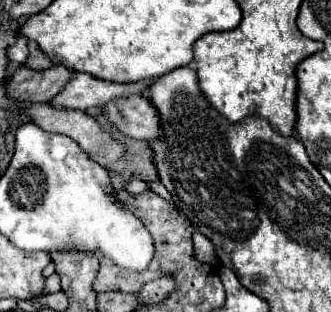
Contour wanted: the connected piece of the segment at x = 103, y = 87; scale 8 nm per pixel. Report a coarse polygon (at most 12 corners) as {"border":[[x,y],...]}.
{"border":[[85,72],[55,98],[55,106],[103,108],[115,98],[145,94],[155,78],[119,84]]}

